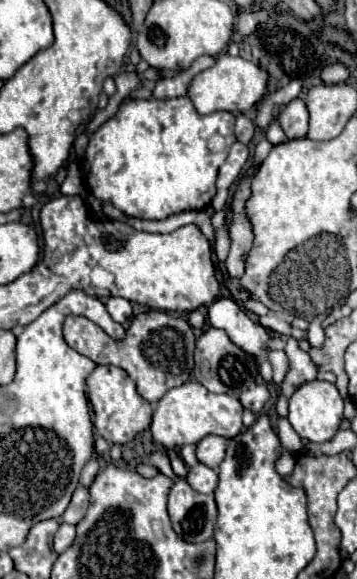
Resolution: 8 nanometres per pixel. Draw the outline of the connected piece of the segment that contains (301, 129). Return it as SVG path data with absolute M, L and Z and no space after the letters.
M297 97L291 103L287 103L279 115L279 121L281 121L281 127L289 139L305 137L307 127L309 127L309 113L307 113L303 99Z

